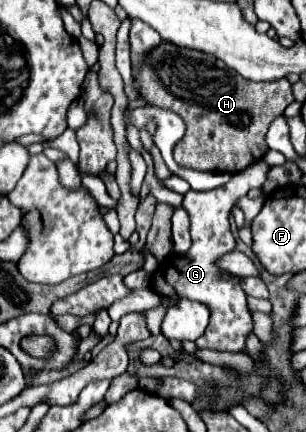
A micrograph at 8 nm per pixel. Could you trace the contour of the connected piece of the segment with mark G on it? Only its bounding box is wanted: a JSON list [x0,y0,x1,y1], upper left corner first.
[152,162,268,352]

